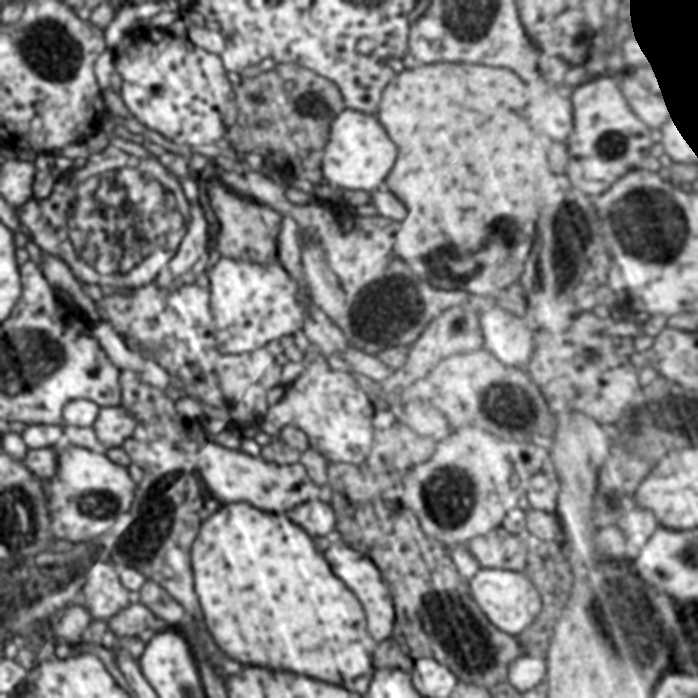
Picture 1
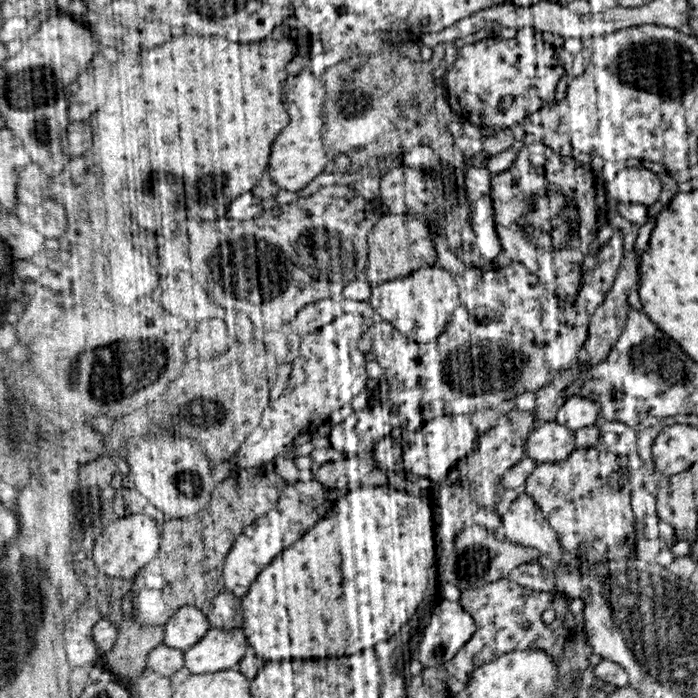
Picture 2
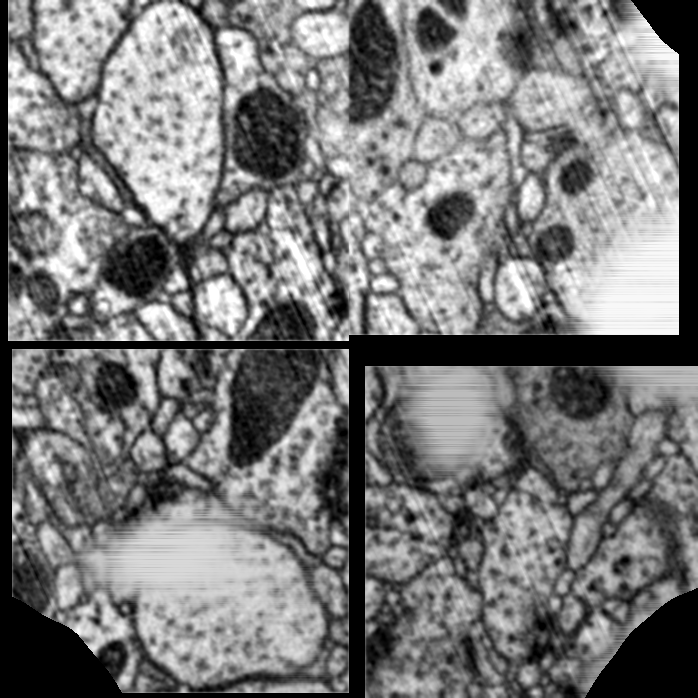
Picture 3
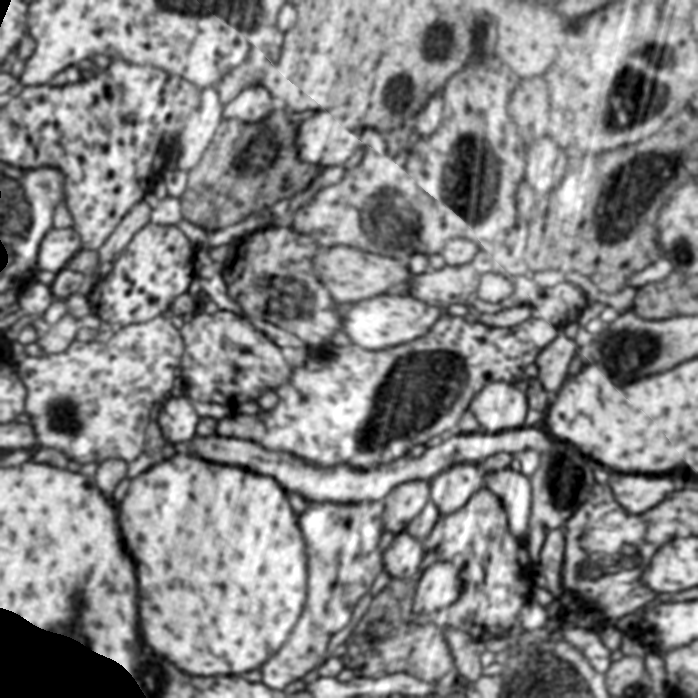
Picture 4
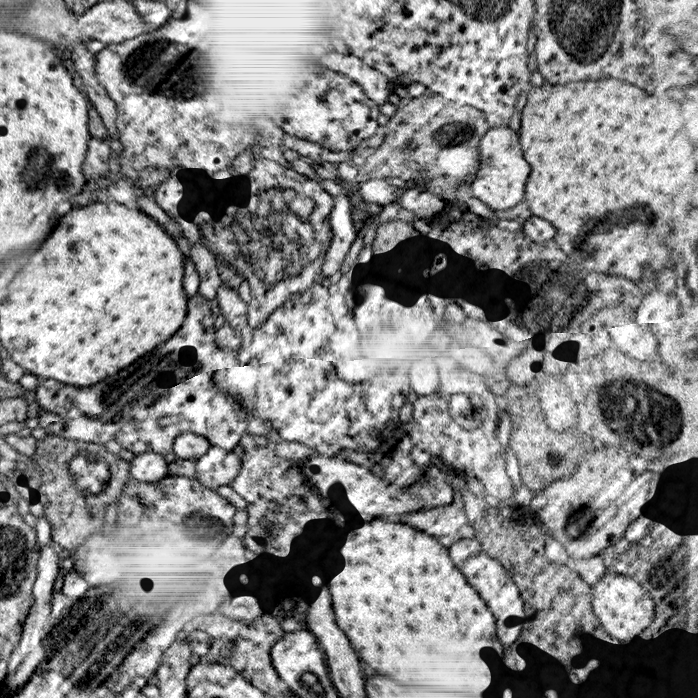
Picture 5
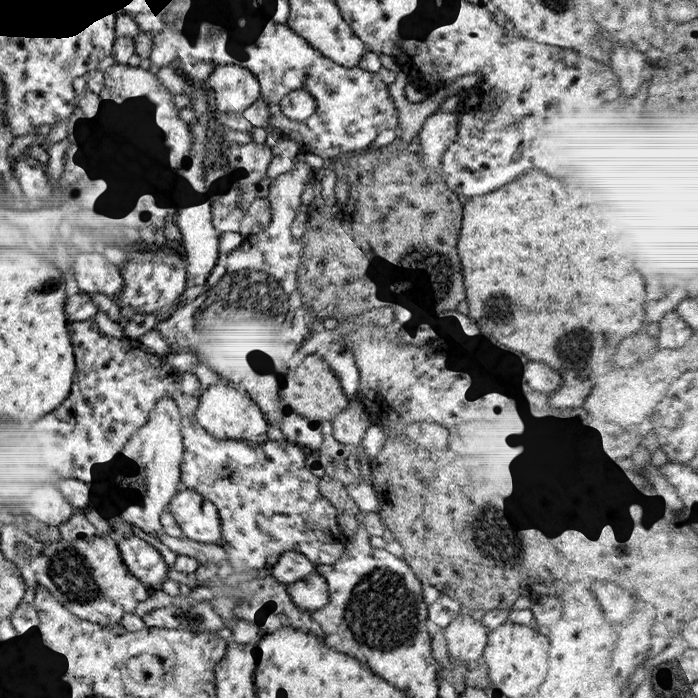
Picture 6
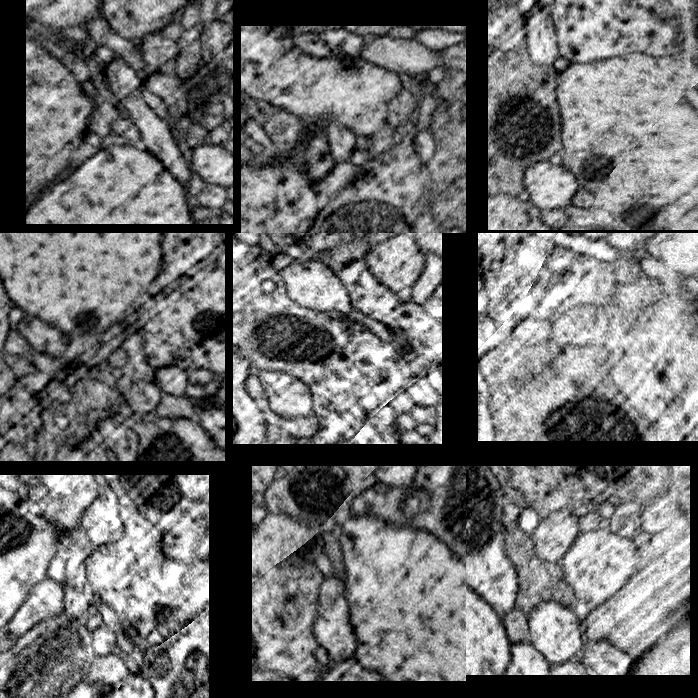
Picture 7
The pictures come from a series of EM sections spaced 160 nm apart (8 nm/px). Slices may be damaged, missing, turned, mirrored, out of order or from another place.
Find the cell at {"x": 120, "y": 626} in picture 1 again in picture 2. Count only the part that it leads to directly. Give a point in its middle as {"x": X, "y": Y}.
{"x": 534, "y": 576}

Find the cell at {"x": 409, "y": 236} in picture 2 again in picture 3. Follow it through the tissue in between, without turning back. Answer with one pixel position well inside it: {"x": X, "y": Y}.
{"x": 389, "y": 328}

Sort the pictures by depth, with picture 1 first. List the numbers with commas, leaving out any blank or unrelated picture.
1, 5, 2, 4, 3, 7, 6

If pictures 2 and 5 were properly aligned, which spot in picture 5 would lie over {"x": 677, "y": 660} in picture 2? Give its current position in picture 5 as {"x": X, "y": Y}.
{"x": 75, "y": 685}

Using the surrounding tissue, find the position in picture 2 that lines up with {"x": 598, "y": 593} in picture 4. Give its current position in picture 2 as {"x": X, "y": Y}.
{"x": 553, "y": 634}

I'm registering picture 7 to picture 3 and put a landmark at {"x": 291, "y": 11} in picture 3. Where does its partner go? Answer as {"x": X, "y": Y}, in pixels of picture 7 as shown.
{"x": 557, "y": 566}

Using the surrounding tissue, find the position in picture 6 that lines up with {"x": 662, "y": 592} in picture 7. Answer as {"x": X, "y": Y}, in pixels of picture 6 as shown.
{"x": 587, "y": 688}

